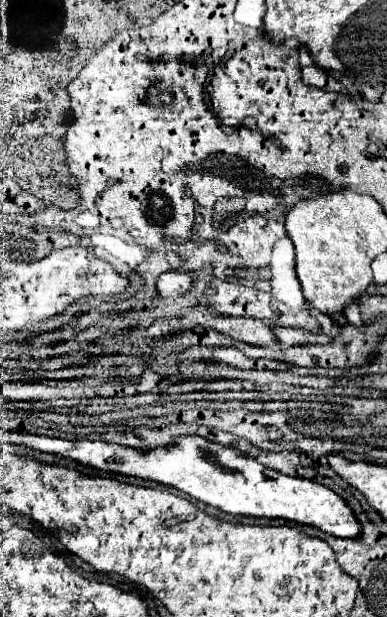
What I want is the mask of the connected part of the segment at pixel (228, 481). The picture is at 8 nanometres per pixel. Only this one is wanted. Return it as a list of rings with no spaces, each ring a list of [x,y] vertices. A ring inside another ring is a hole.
[[[26,434],[26,446],[60,454],[64,458],[72,458],[76,462],[94,466],[98,470],[130,474],[146,480],[154,480],[160,484],[168,484],[178,488],[180,492],[220,508],[232,516],[256,516],[256,518],[284,518],[300,524],[312,524],[322,532],[340,538],[360,538],[362,524],[354,516],[352,508],[344,498],[340,498],[334,490],[306,478],[294,478],[280,474],[268,466],[262,466],[248,454],[222,446],[218,442],[206,440],[198,434],[194,436],[176,436],[172,444],[158,446],[154,450],[136,450],[120,444],[108,442],[92,442],[92,440],[42,440],[38,434]]]

